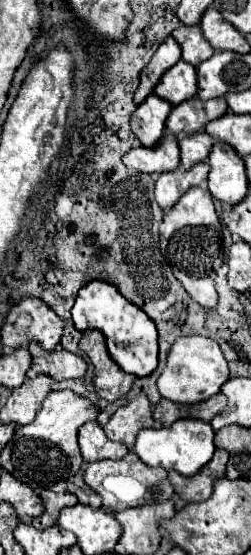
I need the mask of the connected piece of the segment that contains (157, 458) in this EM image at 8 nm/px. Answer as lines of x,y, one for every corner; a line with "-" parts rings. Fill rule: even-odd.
179,419
169,427
161,427
161,429
141,429
137,435
137,443
133,447
133,451
139,455
139,459
145,465
151,467
163,467
163,469
173,469
181,475
193,475
197,473
203,465
207,465
213,457
215,445
213,445
213,427
205,421
197,421
197,419

